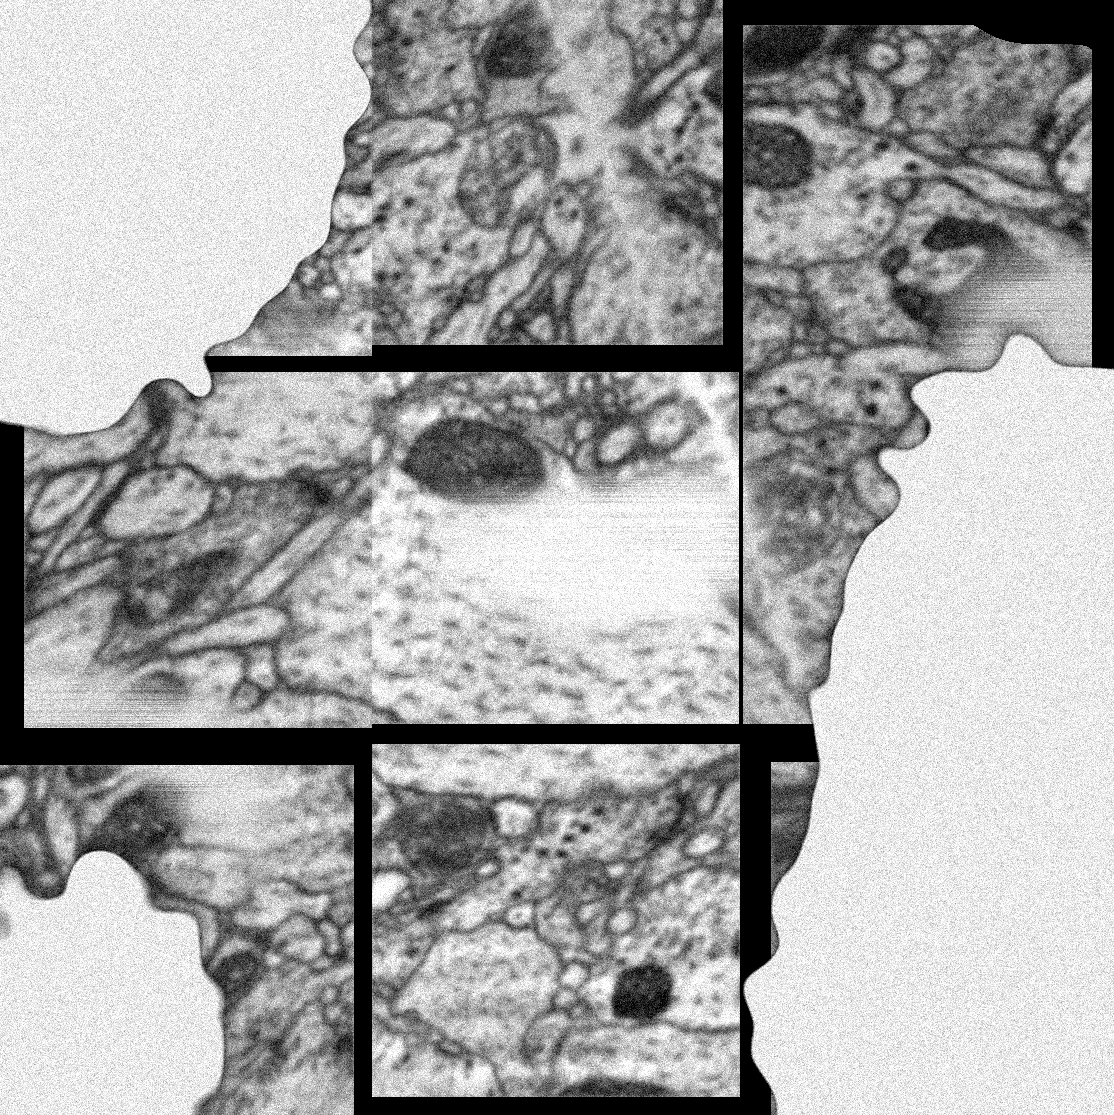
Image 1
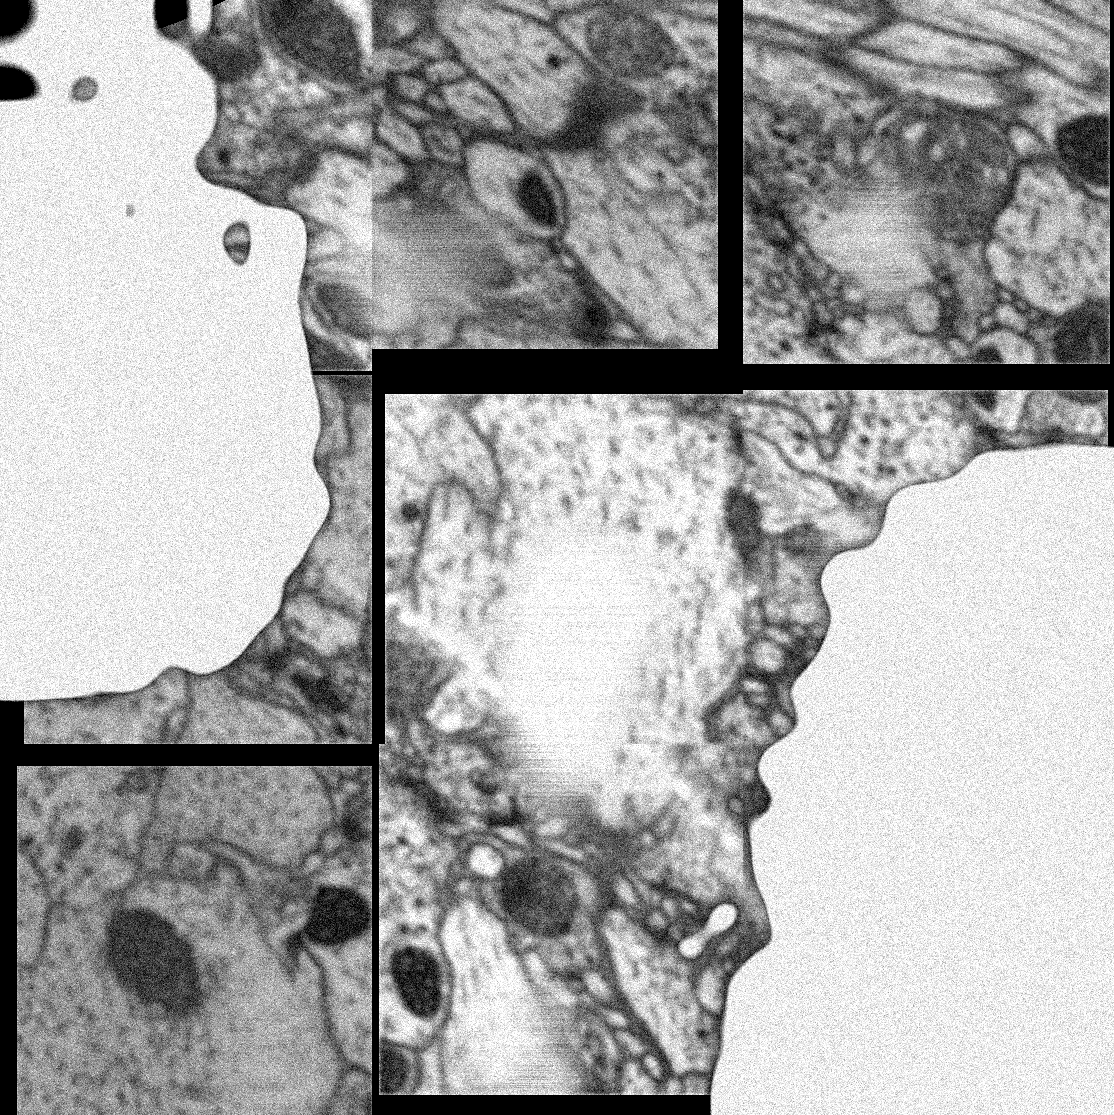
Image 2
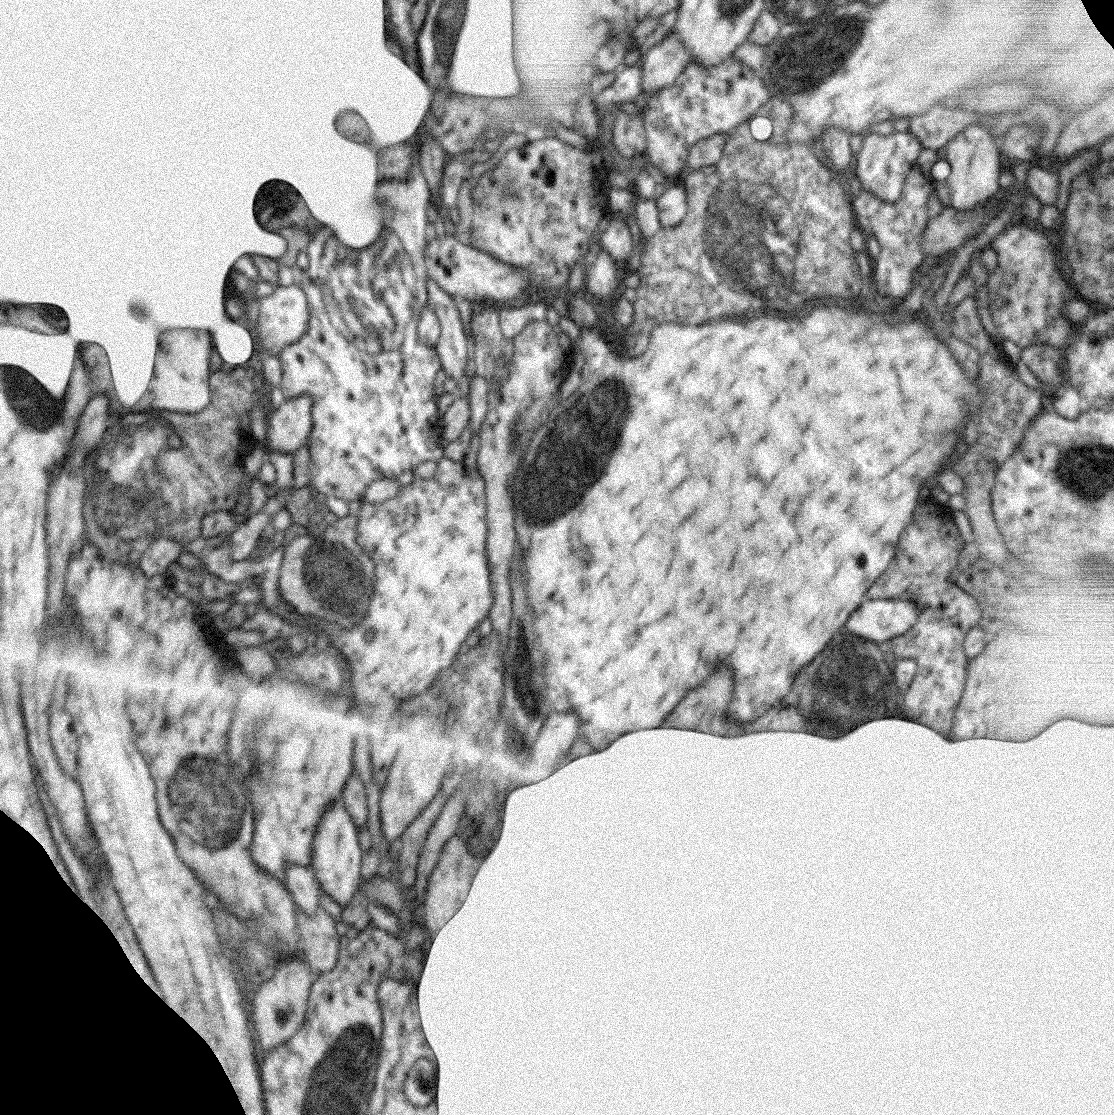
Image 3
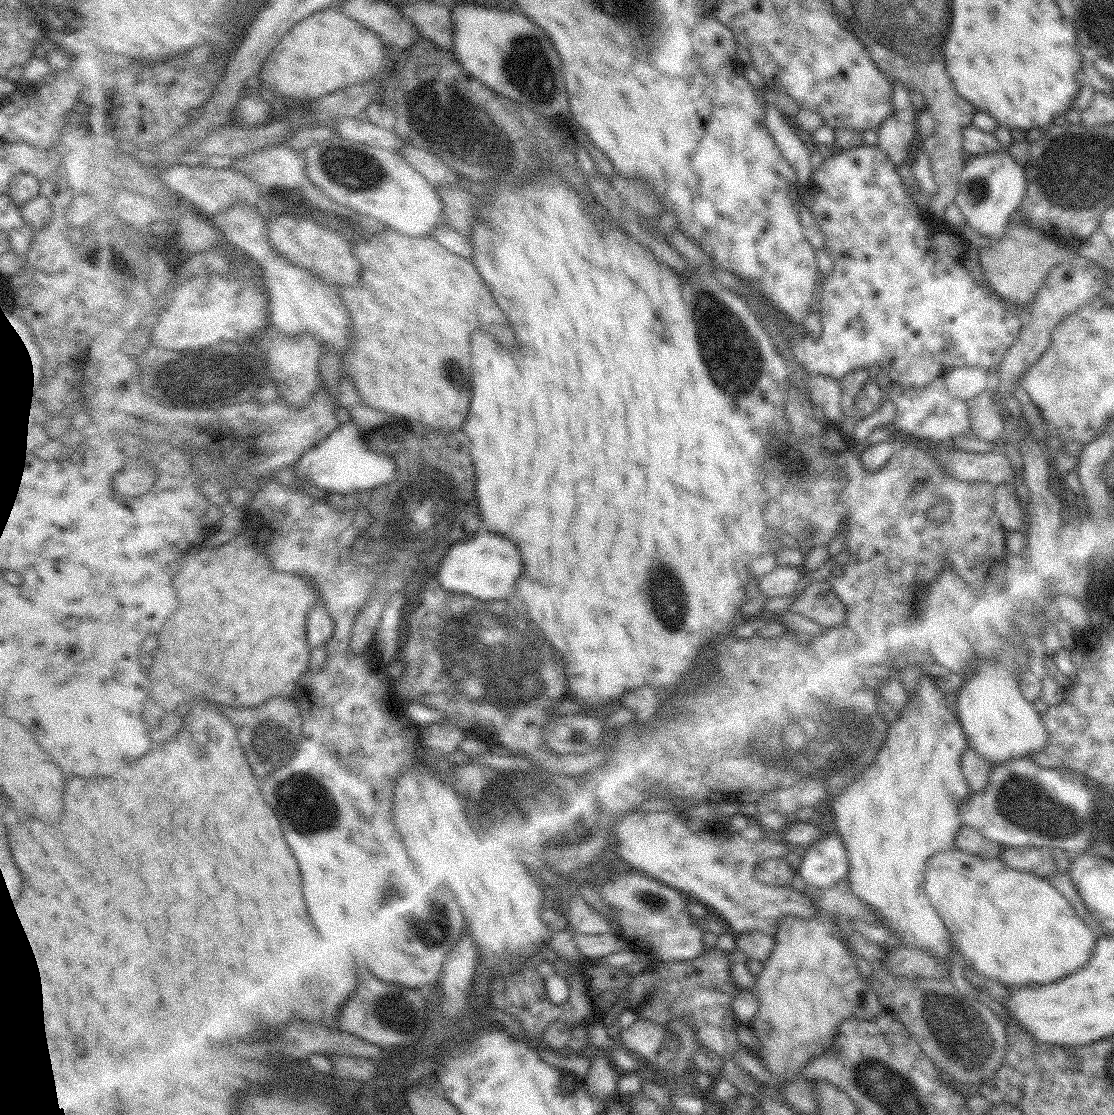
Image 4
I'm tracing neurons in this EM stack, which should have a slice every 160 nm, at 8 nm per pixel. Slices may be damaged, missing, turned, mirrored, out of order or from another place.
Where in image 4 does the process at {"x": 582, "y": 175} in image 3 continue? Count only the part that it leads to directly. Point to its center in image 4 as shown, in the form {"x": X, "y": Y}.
{"x": 893, "y": 559}

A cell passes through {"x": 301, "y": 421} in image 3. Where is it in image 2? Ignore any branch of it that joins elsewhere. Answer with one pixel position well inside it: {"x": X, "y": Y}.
{"x": 924, "y": 308}

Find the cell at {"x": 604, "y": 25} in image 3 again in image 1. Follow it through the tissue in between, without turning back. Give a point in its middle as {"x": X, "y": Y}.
{"x": 788, "y": 282}

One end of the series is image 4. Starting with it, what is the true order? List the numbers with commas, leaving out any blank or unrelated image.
4, 2, 1, 3

